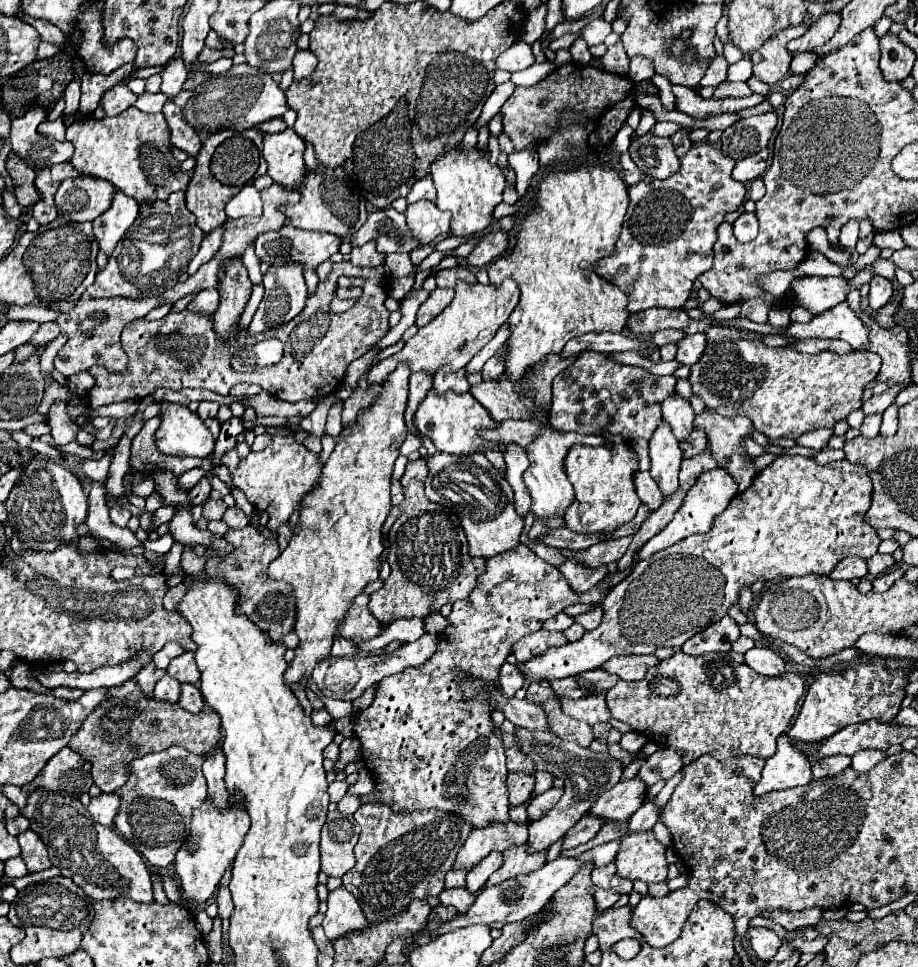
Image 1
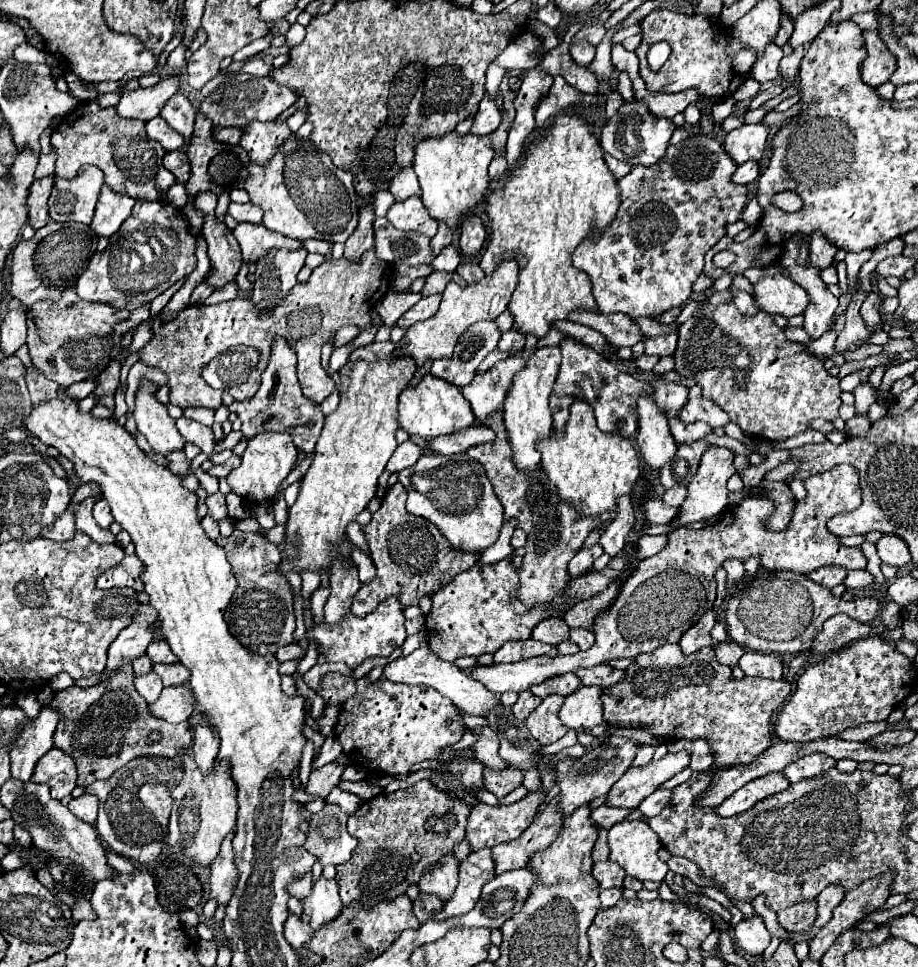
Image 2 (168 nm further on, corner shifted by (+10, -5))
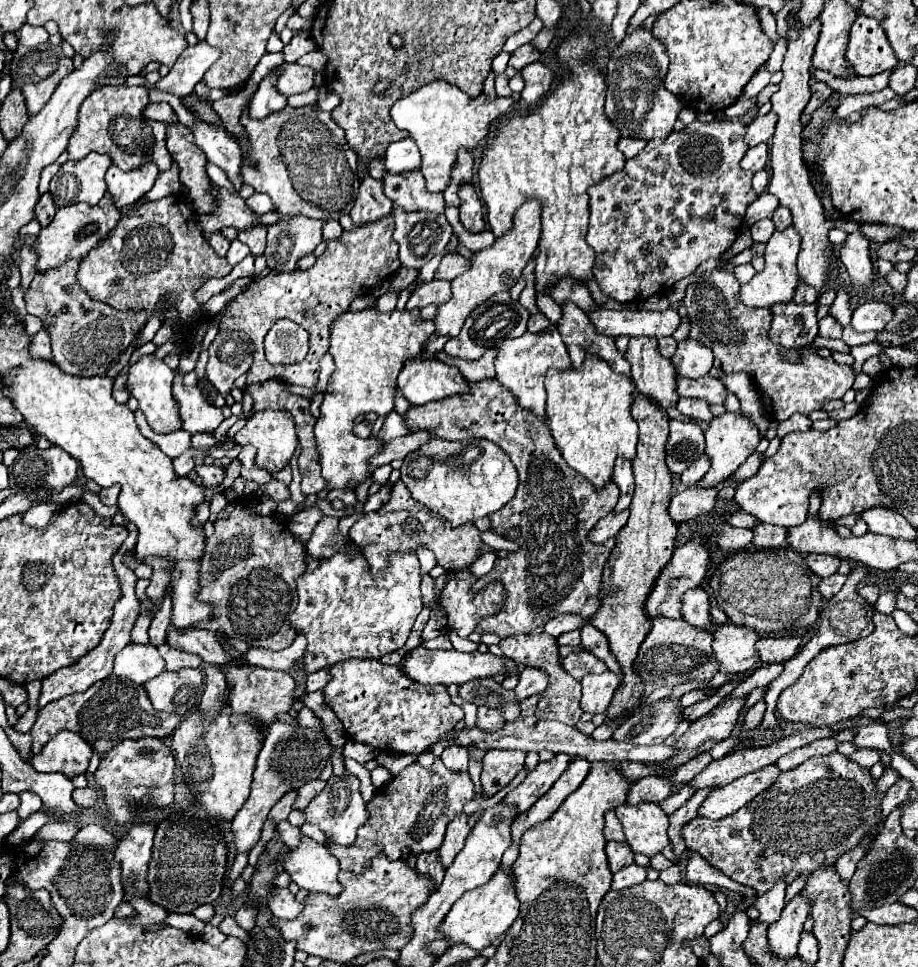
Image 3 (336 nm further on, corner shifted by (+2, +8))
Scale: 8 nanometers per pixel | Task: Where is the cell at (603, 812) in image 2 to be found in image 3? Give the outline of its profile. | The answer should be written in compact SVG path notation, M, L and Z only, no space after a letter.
M647 776L633 782L627 790L627 804L641 804L641 802L661 802L669 796L669 784L665 778Z

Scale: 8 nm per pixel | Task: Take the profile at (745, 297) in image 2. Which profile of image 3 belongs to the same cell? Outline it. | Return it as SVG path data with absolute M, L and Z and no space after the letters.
M743 264L743 266L735 266L735 278L739 284L747 284L753 276L755 276L755 270L751 264Z

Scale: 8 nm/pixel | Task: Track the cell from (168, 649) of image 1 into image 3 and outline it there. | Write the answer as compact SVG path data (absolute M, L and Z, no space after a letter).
M169 628L167 630L167 644L177 648L177 650L185 650L185 652L197 654L207 664L221 666L221 664L233 662L233 658L217 642L217 636L213 632L209 632L209 630L191 628L191 630L181 632L177 628Z

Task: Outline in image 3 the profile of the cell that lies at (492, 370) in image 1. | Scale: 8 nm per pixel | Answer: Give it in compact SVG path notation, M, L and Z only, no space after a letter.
M533 314L531 318L529 318L529 322L527 322L527 330L529 332L541 332L541 330L545 330L549 326L549 320L543 316L543 314Z

